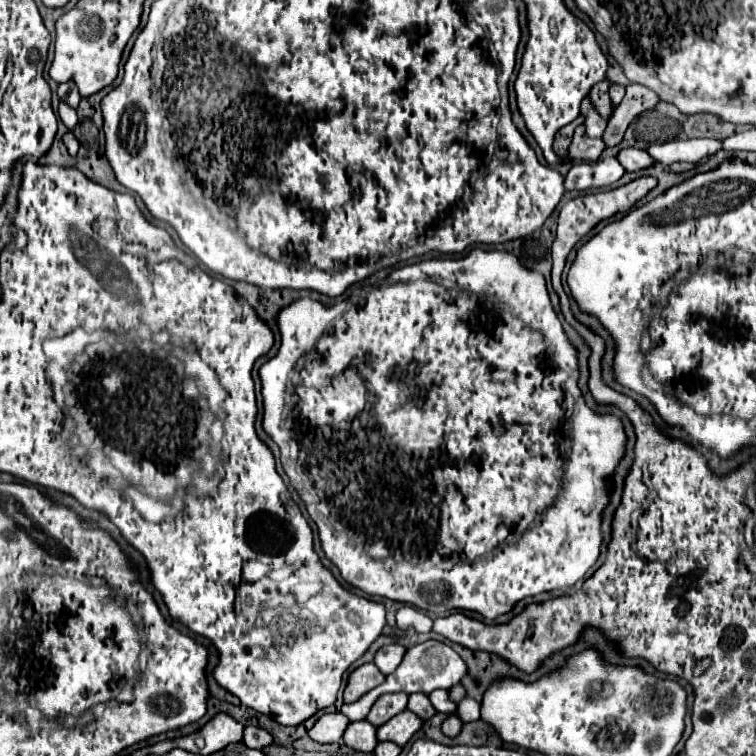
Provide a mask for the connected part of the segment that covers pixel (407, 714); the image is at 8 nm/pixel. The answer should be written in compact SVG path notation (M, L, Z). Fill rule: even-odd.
M403 710L401 714L393 716L389 722L377 728L377 740L389 740L399 746L405 746L407 740L421 728L421 718L415 716L411 710Z

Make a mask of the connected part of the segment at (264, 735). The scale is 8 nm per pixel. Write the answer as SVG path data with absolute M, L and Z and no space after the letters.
M245 726L245 734L243 734L243 742L249 746L249 748L265 748L273 742L271 734L265 730L265 728L259 728L259 726Z

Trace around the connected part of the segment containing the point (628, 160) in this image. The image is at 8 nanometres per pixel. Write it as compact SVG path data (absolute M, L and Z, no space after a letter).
M625 148L617 154L617 158L621 160L621 164L627 172L637 172L641 168L655 164L655 160L651 156L647 156L645 150L637 150L637 148Z

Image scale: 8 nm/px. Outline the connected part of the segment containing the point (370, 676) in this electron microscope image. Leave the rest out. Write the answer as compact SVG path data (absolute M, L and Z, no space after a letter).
M363 664L363 666L355 668L355 670L349 674L347 688L345 688L345 692L343 692L345 702L355 702L355 700L359 700L365 692L369 692L369 690L375 688L375 686L379 686L383 680L385 680L385 674L381 674L375 664Z

